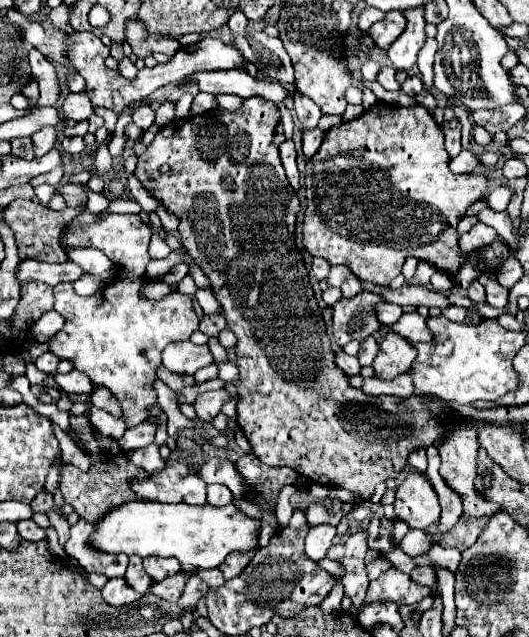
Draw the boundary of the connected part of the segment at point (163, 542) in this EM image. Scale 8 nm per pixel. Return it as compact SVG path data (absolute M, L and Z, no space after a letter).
M128 501L112 507L100 517L88 543L102 553L126 553L138 557L174 557L186 573L194 569L214 569L228 553L258 549L256 521L240 513L232 503L226 507L186 505L186 503L158 503L158 501Z

